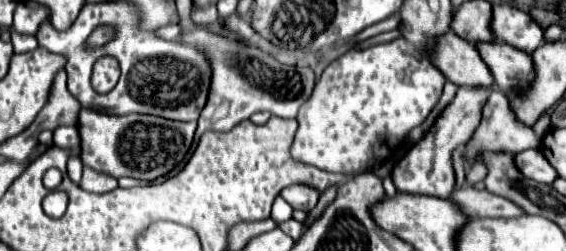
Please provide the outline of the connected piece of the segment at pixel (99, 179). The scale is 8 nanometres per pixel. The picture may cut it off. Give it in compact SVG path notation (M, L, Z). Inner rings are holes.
M87 165L83 167L83 179L79 183L85 191L91 191L91 193L105 193L105 191L113 191L117 187L117 179L111 177L111 175L105 175L105 173L99 173L99 171L93 171L89 169Z

